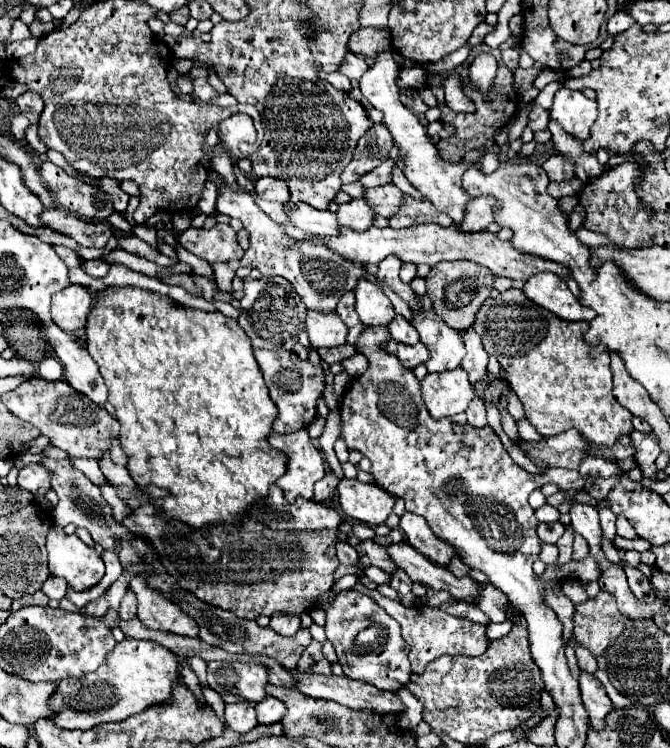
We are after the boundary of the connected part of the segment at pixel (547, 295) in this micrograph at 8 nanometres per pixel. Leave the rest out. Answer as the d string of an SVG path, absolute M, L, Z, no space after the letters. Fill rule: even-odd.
M537 273L531 279L527 279L523 287L525 295L557 315L565 321L591 321L595 317L595 311L581 305L577 297L569 291L567 283L557 277L555 273Z

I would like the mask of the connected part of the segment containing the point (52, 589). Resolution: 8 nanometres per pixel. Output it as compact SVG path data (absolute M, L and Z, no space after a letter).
M49 577L49 579L43 583L43 587L41 587L41 591L43 591L49 599L57 599L57 601L61 601L61 599L65 597L65 589L67 589L67 581L65 581L65 579L59 579L59 577Z

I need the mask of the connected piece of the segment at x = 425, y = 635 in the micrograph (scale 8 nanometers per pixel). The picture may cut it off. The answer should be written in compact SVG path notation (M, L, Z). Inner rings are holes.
M355 583L353 591L359 591L363 595L369 595L373 601L377 601L379 607L383 607L387 611L387 615L391 615L399 625L401 625L401 635L405 639L405 643L411 647L409 651L409 663L411 663L411 673L421 675L425 671L425 665L439 659L441 655L461 655L461 657L479 657L487 651L489 641L485 637L485 627L479 623L473 623L469 619L463 617L455 617L449 615L441 609L435 607L403 607L399 601L393 601L389 597L383 597L379 591L367 589L363 583Z

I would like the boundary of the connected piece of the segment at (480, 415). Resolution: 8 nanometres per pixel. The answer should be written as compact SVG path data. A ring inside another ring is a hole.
M473 397L473 401L469 403L467 411L467 423L473 427L485 427L487 425L487 411L485 411L485 403L479 397Z

